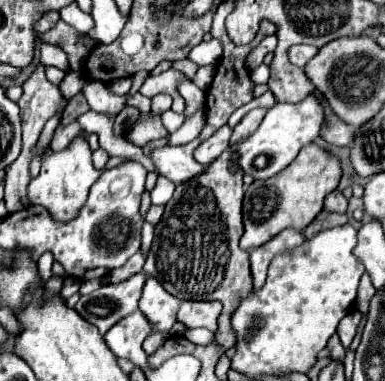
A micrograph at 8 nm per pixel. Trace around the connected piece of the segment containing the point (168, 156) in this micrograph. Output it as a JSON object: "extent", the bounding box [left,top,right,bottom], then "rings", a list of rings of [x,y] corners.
{"extent":[151,139,205,185],"rings":[[[199,139],[187,145],[177,145],[177,147],[165,145],[161,149],[155,149],[151,153],[151,159],[159,167],[163,177],[179,185],[179,183],[185,183],[205,173],[205,167],[193,159],[193,151],[197,145],[199,145]]]}

